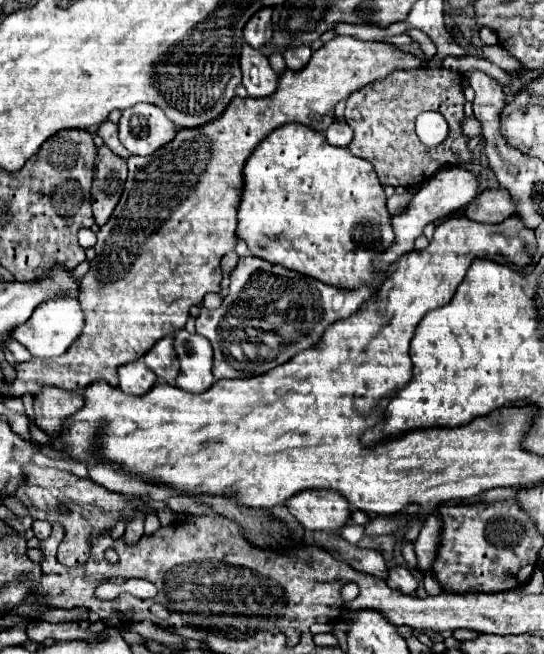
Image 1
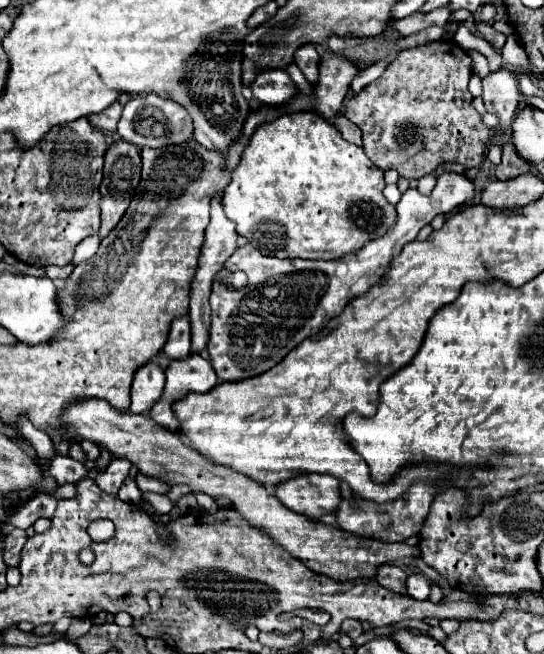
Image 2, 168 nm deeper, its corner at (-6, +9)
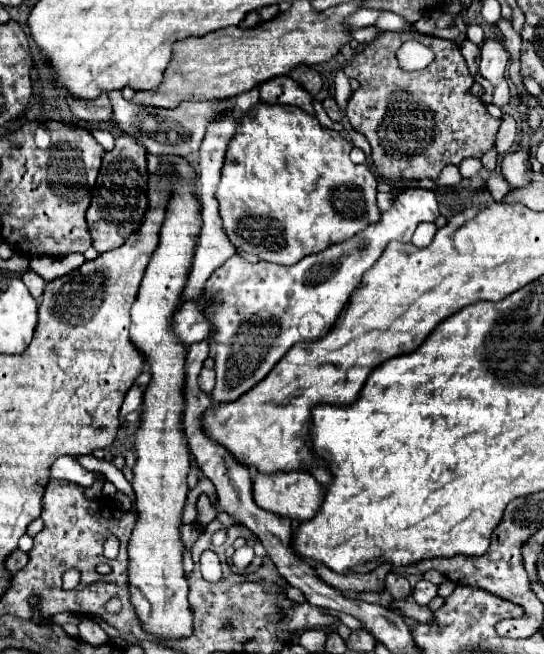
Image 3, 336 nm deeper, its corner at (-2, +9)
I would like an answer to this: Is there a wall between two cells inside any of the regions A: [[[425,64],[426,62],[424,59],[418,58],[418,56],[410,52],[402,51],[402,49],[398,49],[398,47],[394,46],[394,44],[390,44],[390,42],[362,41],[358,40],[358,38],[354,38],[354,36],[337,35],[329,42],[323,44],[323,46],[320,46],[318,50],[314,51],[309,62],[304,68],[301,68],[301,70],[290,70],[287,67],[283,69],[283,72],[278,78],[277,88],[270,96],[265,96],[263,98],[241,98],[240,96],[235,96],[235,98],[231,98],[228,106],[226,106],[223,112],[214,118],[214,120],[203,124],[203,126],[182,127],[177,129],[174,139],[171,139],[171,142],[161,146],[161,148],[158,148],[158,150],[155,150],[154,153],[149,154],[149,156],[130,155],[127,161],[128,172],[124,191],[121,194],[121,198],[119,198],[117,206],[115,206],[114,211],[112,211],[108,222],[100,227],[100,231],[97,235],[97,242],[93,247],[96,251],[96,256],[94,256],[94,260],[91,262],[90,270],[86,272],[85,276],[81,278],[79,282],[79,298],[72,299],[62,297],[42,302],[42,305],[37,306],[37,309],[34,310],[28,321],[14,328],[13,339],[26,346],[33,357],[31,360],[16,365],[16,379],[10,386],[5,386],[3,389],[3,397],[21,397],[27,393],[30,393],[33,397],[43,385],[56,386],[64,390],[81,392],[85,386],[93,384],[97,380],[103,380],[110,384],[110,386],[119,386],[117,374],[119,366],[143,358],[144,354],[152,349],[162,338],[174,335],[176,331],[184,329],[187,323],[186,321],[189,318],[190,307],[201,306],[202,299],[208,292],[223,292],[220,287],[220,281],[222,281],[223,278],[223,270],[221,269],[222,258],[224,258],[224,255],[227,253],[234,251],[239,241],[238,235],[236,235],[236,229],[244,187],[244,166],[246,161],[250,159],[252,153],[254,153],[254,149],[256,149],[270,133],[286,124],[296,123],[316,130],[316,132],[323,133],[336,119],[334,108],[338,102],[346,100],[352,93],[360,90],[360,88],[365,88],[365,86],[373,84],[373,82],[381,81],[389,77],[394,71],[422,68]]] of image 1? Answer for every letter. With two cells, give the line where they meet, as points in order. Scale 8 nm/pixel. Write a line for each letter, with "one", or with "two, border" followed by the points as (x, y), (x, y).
A: two, border (76, 299), (79, 301), (84, 314), (84, 327), (80, 335), (60, 356), (33, 357)

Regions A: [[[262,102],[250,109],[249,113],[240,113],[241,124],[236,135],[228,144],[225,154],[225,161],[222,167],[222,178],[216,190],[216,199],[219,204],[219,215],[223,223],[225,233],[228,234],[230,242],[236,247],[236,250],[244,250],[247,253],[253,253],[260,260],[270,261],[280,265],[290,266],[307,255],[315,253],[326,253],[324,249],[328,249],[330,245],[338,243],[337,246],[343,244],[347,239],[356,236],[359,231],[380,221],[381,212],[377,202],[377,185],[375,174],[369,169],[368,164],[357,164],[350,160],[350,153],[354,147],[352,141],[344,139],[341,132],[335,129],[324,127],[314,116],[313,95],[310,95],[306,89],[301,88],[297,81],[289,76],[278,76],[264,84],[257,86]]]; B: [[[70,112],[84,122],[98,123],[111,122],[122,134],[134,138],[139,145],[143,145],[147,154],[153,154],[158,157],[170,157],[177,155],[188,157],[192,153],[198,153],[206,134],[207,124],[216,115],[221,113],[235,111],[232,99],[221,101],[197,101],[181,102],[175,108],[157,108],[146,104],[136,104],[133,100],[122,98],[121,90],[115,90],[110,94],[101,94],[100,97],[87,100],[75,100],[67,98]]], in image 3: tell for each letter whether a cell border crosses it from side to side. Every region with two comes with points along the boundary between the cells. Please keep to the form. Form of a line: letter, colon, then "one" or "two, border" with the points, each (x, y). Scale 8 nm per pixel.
A: two, border (262, 102), (297, 106), (312, 114)
B: two, border (107, 94), (106, 96), (111, 104), (112, 122)

